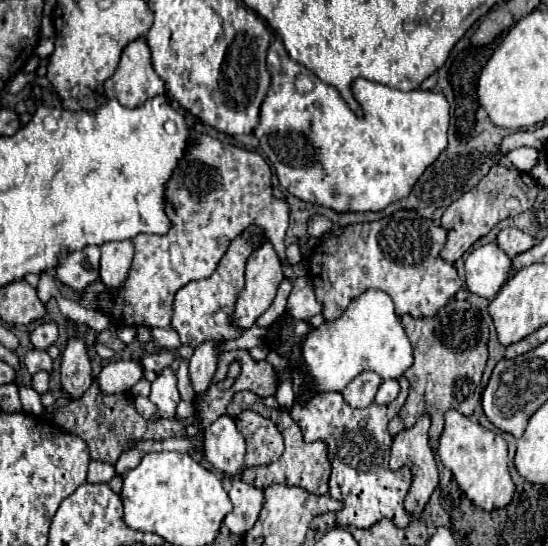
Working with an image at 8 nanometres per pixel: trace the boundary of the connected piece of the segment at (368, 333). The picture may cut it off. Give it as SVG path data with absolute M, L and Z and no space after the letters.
M366 289L350 301L346 311L306 335L302 357L308 369L310 387L318 393L344 391L362 371L374 371L382 379L400 379L412 365L412 345L394 311L394 301L380 289Z

